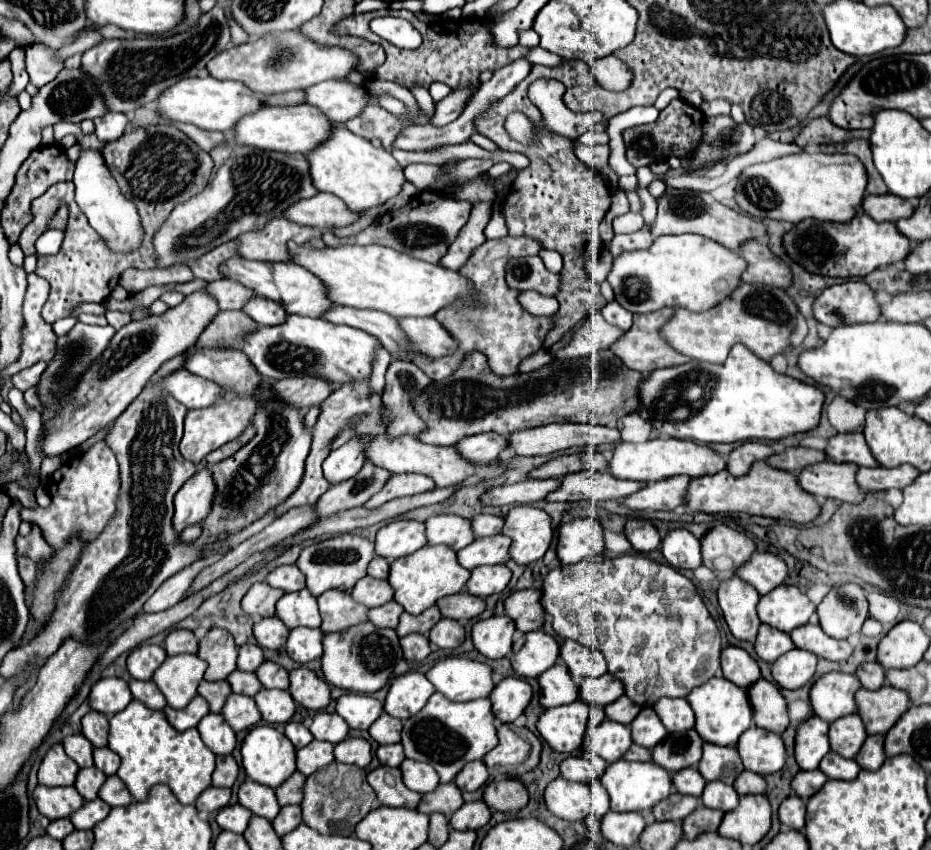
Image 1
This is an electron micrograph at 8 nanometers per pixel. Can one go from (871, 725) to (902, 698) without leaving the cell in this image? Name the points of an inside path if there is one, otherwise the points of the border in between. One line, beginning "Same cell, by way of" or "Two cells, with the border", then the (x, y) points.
Same cell, by way of (874, 725)

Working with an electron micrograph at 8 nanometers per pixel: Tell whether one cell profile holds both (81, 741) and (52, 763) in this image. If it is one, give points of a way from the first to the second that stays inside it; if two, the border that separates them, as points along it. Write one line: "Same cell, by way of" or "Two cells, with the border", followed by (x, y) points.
Two cells, with the border (62, 744), (67, 756), (72, 758), (80, 769)

